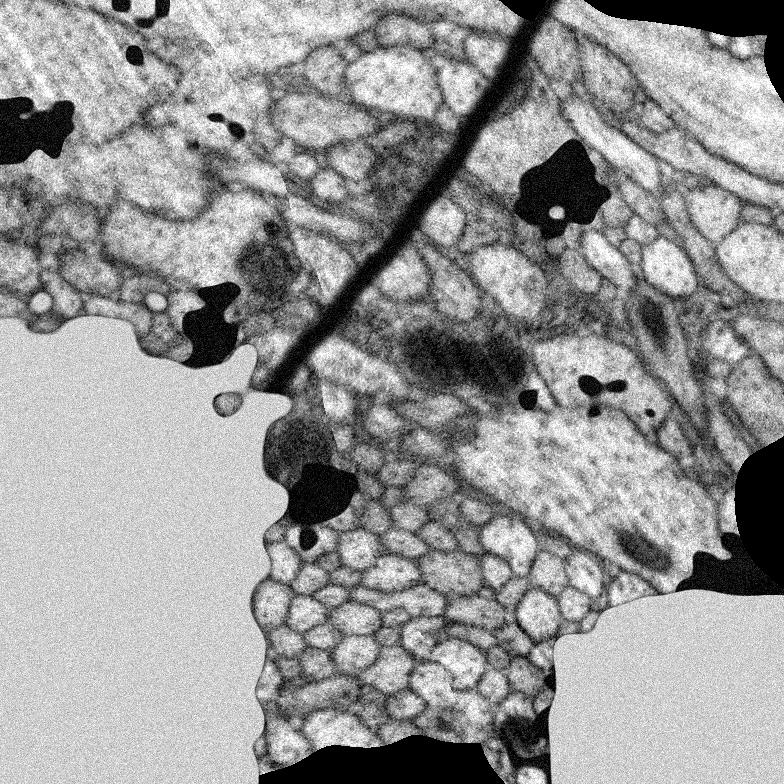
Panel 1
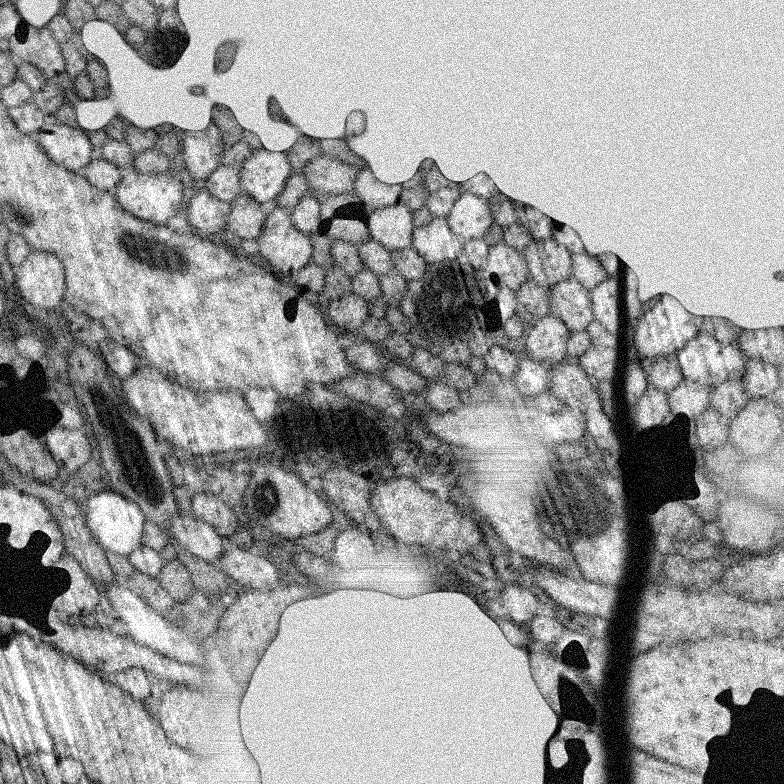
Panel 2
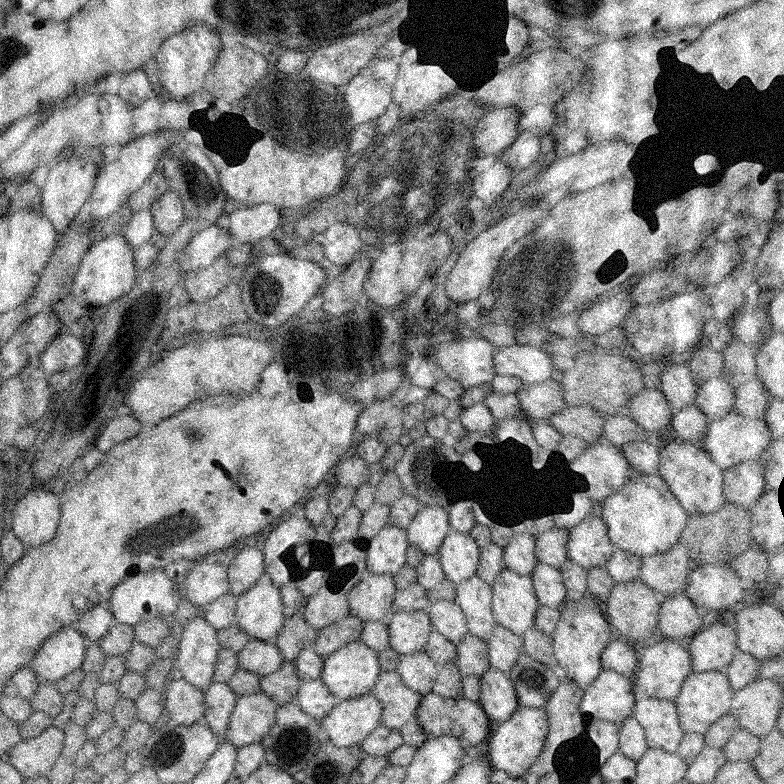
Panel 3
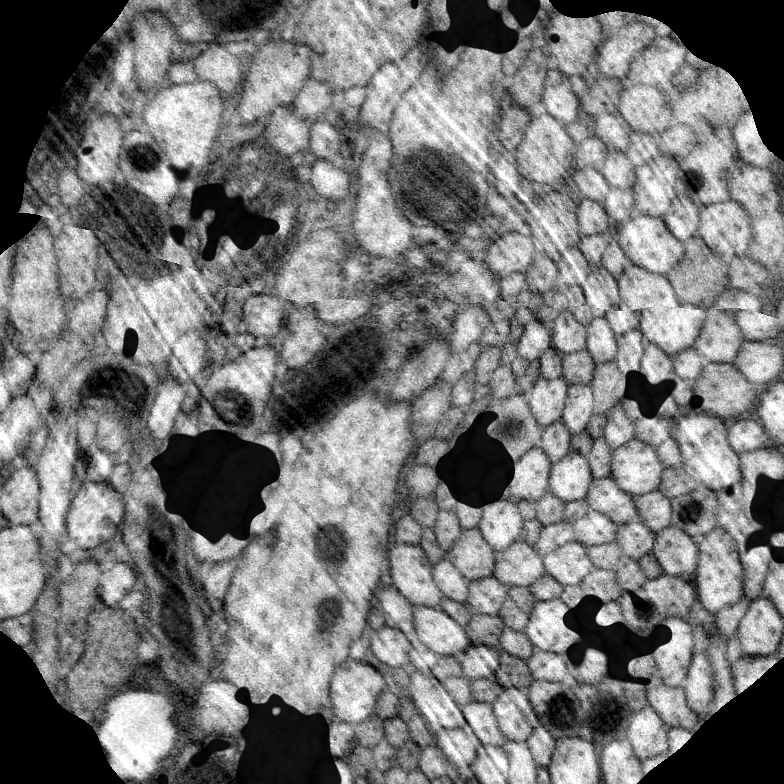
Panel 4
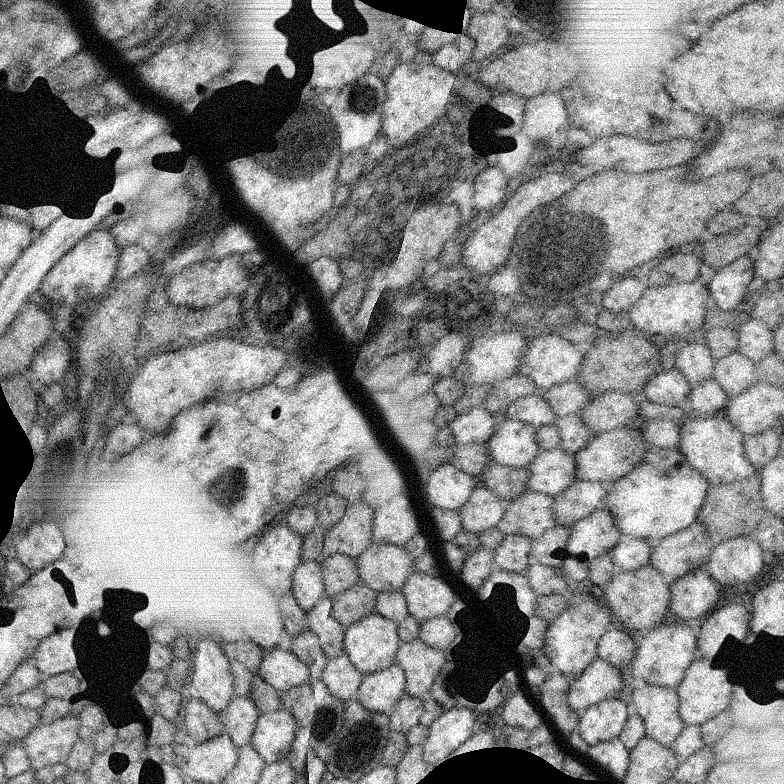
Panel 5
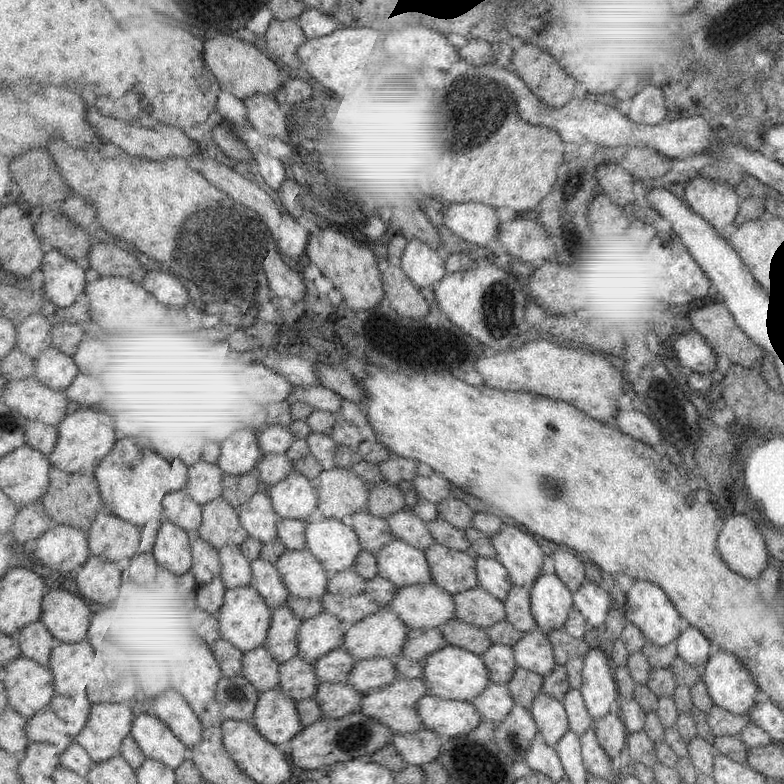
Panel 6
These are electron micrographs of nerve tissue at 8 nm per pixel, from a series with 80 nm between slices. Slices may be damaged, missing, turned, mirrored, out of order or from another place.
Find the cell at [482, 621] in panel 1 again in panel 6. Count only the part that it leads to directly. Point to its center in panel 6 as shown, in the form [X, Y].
[481, 609]

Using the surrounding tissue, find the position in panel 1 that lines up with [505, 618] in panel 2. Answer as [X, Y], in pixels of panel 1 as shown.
[342, 178]

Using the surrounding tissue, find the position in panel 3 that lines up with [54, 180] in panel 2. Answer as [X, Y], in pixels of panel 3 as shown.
[51, 617]

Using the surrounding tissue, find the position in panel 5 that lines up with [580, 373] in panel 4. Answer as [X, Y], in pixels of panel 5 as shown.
[497, 486]

